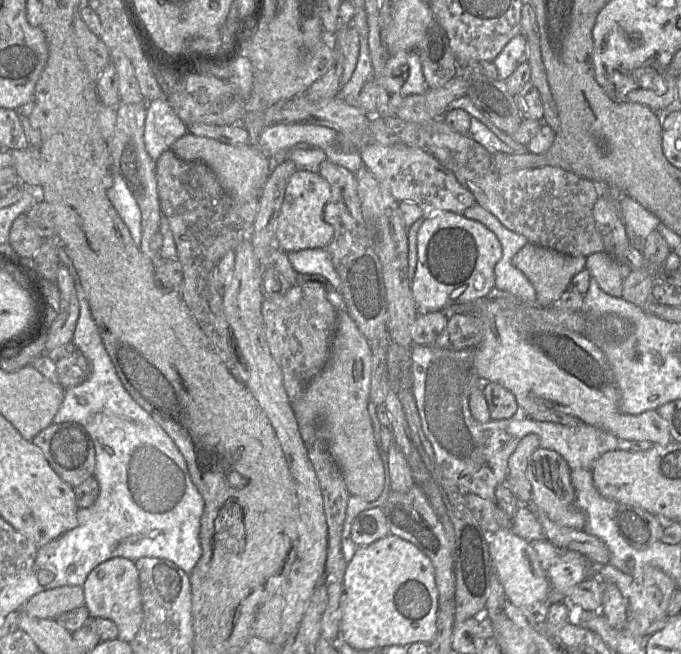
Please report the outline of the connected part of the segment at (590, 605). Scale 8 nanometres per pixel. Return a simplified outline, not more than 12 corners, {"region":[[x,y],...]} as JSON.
{"region":[[592,576],[570,588],[564,601],[568,622],[579,625],[581,612],[599,612],[603,583]]}

